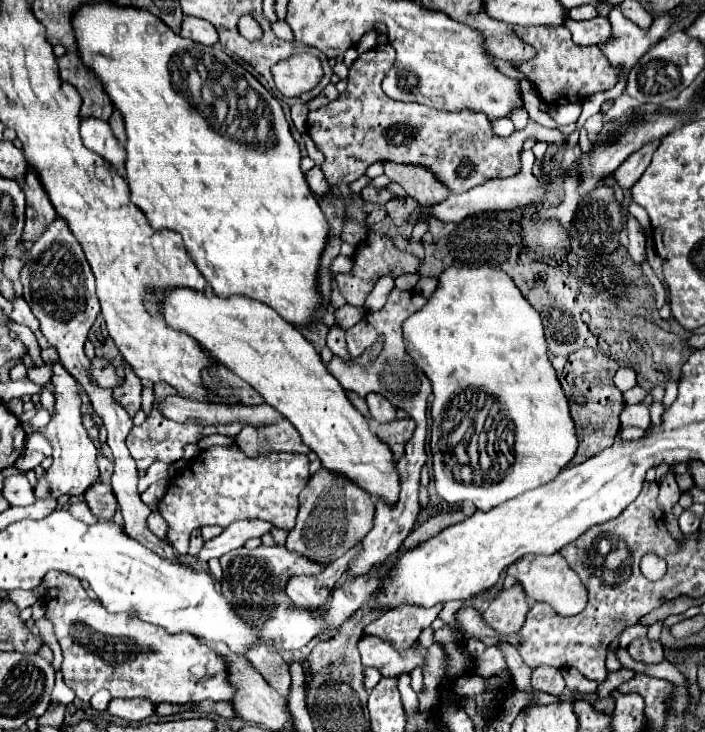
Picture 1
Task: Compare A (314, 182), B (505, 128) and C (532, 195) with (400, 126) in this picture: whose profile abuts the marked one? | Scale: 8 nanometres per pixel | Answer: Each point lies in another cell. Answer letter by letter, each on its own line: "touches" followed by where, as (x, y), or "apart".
A: touches (325, 177)
B: touches (498, 135)
C: touches (487, 181)

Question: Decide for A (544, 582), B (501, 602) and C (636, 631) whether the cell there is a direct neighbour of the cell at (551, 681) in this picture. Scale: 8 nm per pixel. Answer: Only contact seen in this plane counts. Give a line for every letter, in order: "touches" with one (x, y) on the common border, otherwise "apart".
A: apart
B: apart
C: apart

